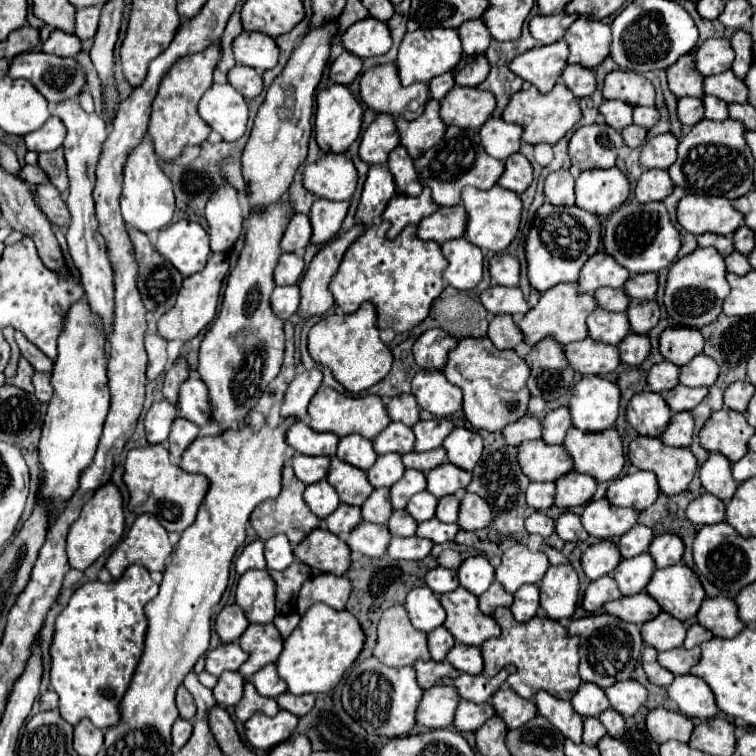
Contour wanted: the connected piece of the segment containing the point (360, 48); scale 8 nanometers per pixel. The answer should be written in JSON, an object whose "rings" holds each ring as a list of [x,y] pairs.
{"rings":[[[367,16],[359,22],[355,22],[351,28],[345,30],[341,36],[341,42],[345,50],[367,58],[367,56],[379,56],[385,54],[393,40],[391,40],[391,30],[385,22],[373,20],[373,16]]]}

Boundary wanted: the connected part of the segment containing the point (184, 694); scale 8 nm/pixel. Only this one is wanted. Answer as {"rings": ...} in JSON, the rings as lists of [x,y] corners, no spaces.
{"rings":[[[185,686],[177,688],[177,708],[179,708],[179,714],[181,714],[183,720],[191,720],[197,712],[195,700],[193,700],[193,696],[189,694],[189,690]]]}

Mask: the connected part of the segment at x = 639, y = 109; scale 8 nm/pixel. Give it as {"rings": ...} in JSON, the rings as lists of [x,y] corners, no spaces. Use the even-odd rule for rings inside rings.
{"rings":[[[635,106],[635,110],[633,110],[633,122],[637,124],[637,126],[643,126],[643,128],[651,128],[651,126],[655,126],[657,122],[659,122],[659,110],[655,108],[655,106]]]}

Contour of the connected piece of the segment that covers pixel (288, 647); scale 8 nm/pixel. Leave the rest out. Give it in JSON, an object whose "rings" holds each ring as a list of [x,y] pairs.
{"rings":[[[315,604],[303,614],[299,626],[285,640],[283,652],[277,658],[277,672],[293,694],[331,692],[357,660],[363,646],[365,632],[349,610],[339,612],[327,604]]]}

